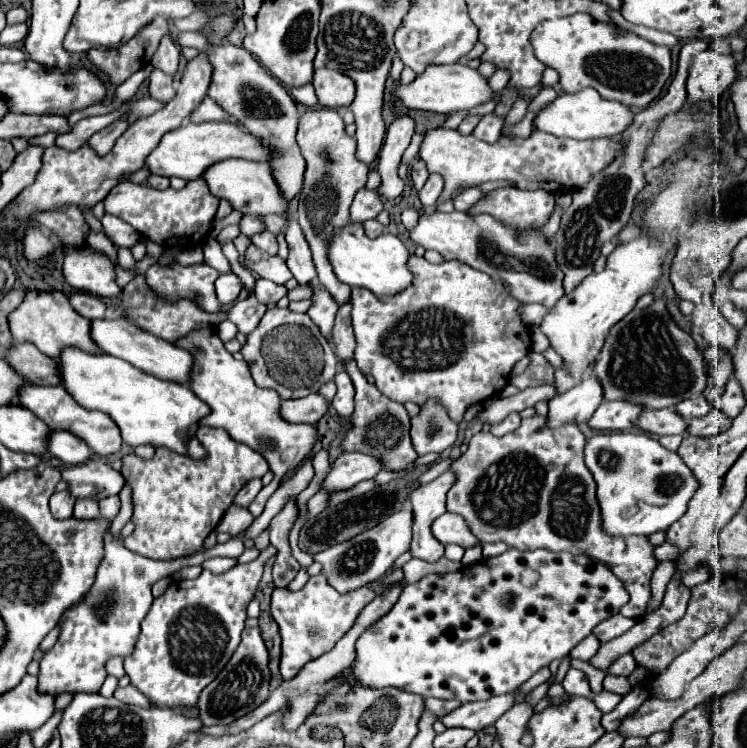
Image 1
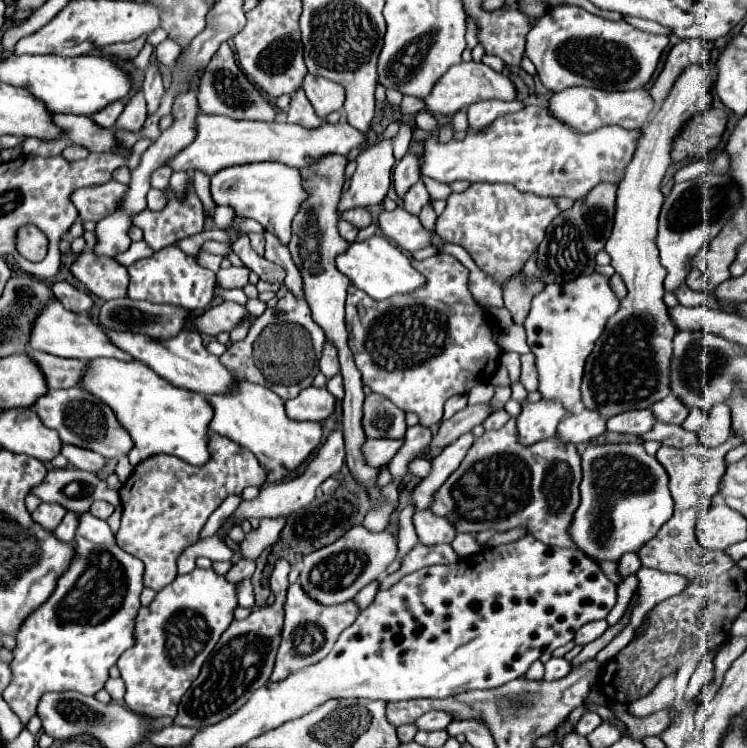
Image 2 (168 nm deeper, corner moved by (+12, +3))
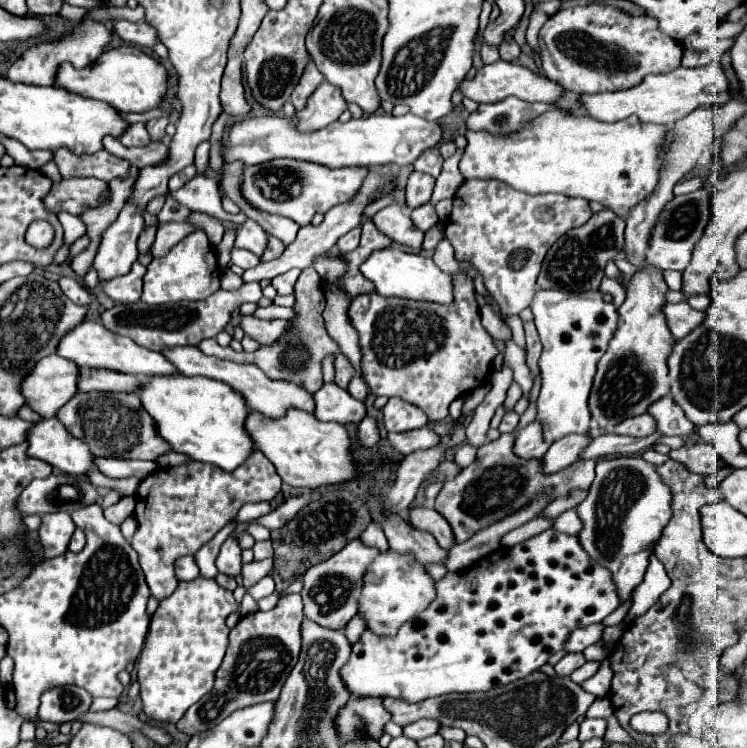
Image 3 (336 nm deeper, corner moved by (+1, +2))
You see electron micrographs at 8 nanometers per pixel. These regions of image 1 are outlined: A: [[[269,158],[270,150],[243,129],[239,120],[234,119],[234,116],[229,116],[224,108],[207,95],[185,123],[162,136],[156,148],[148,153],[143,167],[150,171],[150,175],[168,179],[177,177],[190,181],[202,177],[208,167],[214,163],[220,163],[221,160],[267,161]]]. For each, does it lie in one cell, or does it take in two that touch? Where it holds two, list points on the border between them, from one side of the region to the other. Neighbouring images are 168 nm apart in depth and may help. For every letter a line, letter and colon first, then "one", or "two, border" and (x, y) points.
A: two, border (188, 120), (195, 122), (222, 120), (240, 125)

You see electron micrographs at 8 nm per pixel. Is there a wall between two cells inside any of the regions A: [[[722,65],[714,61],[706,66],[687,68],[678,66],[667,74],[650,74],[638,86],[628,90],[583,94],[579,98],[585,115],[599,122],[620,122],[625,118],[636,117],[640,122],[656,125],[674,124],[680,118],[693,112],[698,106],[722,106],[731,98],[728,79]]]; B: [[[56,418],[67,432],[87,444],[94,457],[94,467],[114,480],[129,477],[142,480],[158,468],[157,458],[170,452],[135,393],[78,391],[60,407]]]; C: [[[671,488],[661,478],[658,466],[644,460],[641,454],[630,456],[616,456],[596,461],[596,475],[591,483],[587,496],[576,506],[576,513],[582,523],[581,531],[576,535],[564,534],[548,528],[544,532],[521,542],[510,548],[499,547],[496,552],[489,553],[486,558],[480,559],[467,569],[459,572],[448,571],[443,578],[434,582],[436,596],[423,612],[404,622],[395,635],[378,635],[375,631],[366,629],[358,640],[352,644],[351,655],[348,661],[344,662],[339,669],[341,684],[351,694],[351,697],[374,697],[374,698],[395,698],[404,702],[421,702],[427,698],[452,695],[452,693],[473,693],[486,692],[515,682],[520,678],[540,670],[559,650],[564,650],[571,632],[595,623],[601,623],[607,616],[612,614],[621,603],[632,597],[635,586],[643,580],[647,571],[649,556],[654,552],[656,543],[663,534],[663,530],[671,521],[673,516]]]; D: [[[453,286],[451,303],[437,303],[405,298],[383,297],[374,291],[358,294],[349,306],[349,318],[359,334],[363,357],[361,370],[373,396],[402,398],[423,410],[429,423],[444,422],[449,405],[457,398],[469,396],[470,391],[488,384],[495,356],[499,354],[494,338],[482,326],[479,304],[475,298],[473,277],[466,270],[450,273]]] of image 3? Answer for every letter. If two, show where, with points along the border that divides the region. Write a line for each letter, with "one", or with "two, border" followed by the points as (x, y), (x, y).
A: one
B: two, border (94, 457), (124, 457), (155, 461)
C: two, border (576, 535), (582, 549), (610, 572), (621, 602)
D: one

